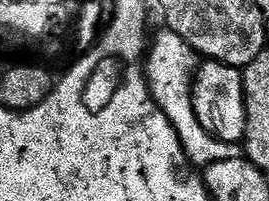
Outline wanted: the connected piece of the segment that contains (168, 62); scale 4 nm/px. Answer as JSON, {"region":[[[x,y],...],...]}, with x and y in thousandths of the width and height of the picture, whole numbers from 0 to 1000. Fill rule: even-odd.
{"region":[[[606,149],[606,164],[558,224],[539,279],[539,353],[546,368],[546,433],[561,448],[561,478],[584,507],[584,527],[628,587],[636,622],[658,647],[658,667],[680,711],[688,766],[729,826],[766,826],[792,806],[851,806],[851,786],[907,786],[911,761],[888,716],[833,716],[807,697],[732,607],[732,567],[717,547],[717,488],[710,483],[710,428],[717,383],[732,353],[732,299],[706,254],[636,259],[621,214],[643,199],[639,164]]]}

